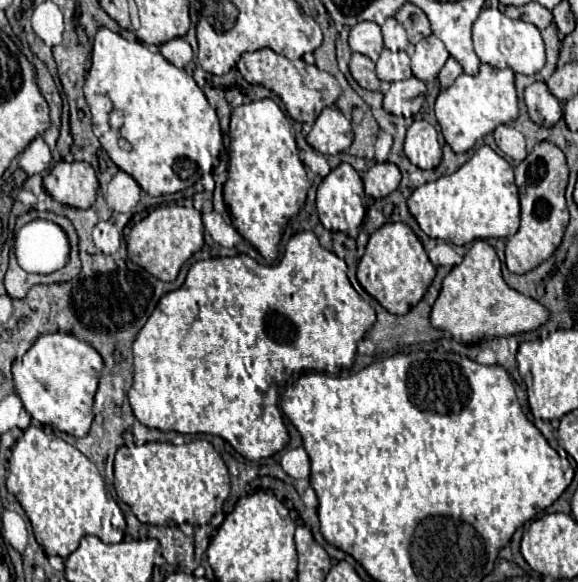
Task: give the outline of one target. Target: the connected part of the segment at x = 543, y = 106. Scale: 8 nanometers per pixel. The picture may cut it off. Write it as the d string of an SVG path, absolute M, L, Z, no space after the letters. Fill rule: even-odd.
M536 81L526 87L524 103L528 107L530 119L540 127L552 127L562 119L562 105L560 101L548 91L546 83Z

